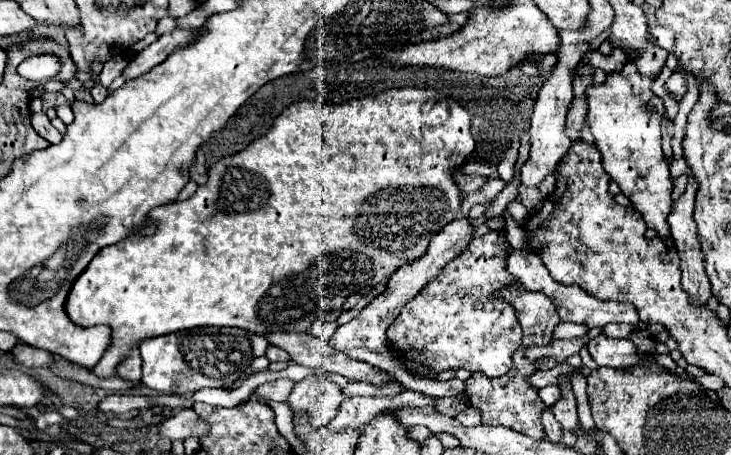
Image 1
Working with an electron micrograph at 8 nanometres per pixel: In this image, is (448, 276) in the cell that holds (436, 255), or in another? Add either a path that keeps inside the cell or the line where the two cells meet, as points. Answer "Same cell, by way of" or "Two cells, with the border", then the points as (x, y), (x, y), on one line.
Two cells, with the border (388, 328), (400, 315), (403, 307), (421, 289), (424, 289), (427, 283), (435, 279), (439, 271), (447, 266), (447, 263), (461, 255), (474, 239)

